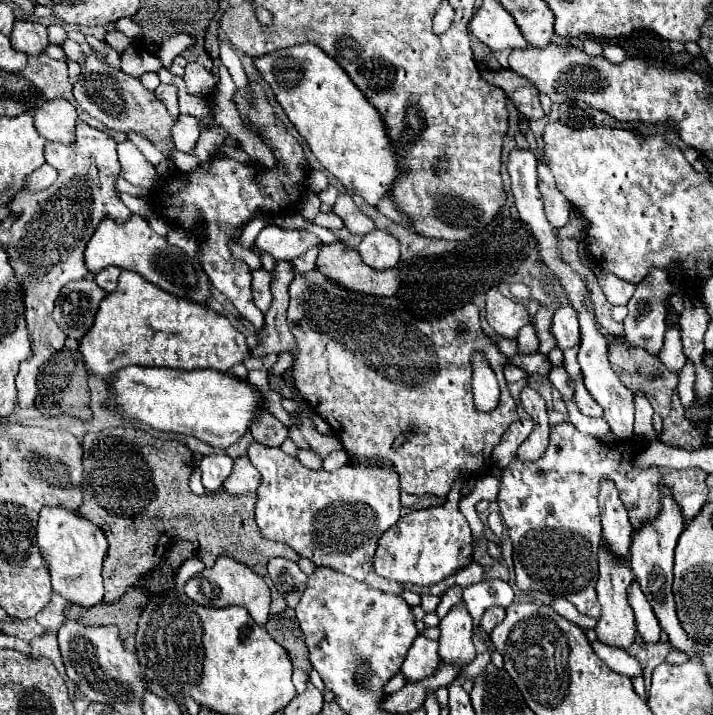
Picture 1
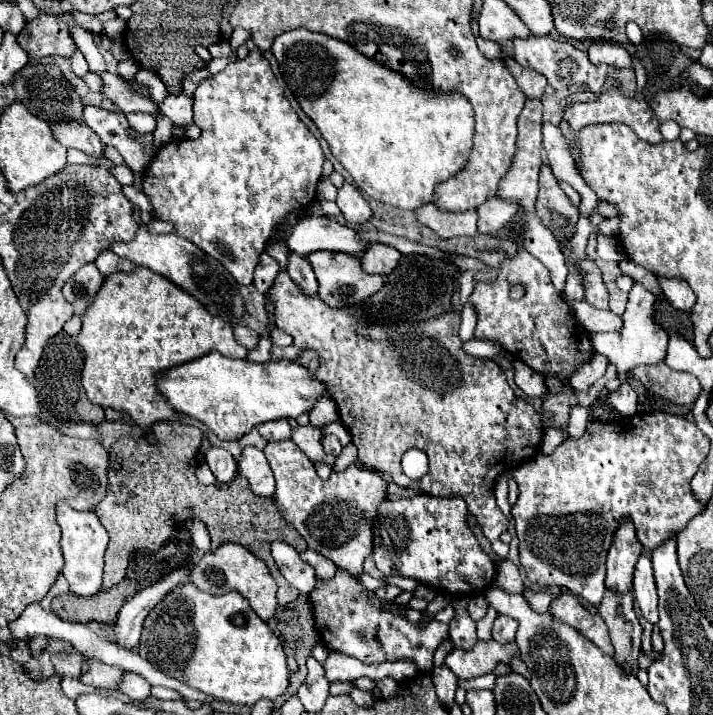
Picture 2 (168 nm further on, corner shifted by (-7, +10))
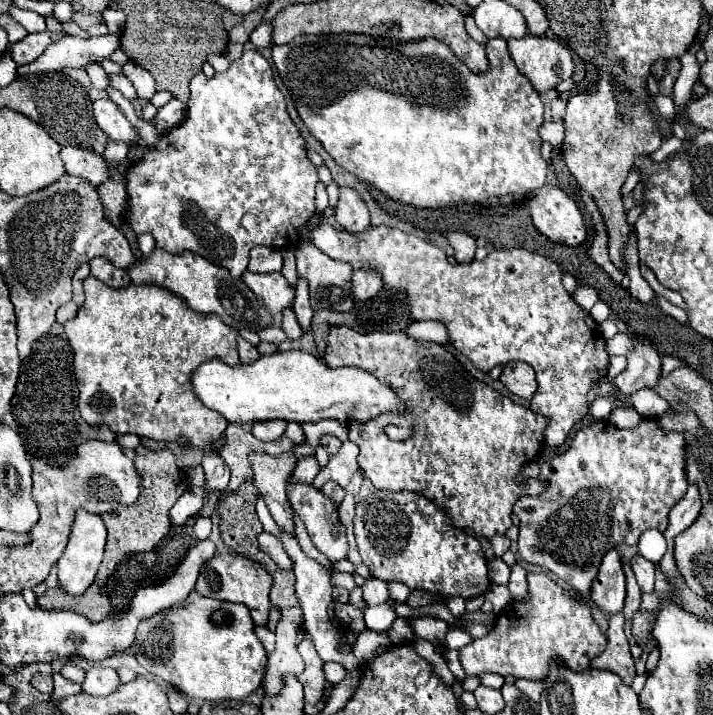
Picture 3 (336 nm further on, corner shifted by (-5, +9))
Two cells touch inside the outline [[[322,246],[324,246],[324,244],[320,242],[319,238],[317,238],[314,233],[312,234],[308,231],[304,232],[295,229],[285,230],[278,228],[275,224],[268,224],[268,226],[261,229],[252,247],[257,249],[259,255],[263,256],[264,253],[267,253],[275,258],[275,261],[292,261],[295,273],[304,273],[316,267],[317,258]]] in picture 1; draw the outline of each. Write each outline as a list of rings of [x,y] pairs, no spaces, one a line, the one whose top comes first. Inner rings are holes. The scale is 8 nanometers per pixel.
[[[268,224],[261,229],[252,247],[257,249],[259,255],[267,253],[275,258],[275,261],[293,261],[318,244],[320,240],[314,233],[295,229],[285,230],[275,224]]]
[[[323,243],[315,245],[307,251],[306,254],[302,254],[302,256],[298,258],[294,258],[292,264],[295,269],[295,273],[304,273],[316,267],[317,258],[319,256],[319,251],[321,251]]]

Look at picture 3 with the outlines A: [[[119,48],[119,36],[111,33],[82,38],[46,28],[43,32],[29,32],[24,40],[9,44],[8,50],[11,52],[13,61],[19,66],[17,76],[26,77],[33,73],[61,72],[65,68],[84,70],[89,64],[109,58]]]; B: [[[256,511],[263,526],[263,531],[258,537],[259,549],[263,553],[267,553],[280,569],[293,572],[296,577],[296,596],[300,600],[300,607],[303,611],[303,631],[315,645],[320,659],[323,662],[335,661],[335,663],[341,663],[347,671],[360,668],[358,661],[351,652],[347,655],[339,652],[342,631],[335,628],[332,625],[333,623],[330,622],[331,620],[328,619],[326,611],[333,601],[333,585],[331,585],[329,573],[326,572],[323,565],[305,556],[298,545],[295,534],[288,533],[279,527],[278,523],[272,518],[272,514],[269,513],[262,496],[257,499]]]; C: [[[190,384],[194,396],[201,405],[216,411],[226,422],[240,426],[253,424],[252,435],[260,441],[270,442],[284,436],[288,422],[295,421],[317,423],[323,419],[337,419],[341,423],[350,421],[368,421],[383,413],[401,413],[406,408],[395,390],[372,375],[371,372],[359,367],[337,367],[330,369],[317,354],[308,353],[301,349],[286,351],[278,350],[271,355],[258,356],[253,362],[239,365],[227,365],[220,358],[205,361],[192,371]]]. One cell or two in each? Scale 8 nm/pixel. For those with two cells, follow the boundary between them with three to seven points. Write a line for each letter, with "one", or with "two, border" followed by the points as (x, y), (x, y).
A: two, border (67, 35), (53, 42), (29, 64), (19, 66)
B: two, border (263, 531), (265, 530), (273, 534), (281, 543), (283, 551), (291, 561), (293, 571)
C: two, border (287, 422), (282, 419), (270, 419), (261, 420), (253, 424)

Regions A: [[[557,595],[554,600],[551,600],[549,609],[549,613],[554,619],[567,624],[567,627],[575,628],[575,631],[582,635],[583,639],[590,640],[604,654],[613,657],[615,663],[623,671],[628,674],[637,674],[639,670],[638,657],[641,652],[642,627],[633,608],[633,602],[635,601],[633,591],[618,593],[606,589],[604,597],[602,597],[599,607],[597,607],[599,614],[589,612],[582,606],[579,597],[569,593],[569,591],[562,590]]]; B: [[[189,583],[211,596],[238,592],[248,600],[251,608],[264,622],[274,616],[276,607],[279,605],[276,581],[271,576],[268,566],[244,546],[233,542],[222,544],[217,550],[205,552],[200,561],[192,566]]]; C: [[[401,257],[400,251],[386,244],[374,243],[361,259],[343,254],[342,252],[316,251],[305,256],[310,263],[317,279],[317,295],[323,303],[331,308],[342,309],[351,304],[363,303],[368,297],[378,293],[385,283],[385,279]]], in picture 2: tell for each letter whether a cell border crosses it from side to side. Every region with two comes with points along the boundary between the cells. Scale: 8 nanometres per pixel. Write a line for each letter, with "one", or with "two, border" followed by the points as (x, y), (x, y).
A: two, border (599, 614), (605, 624), (606, 634), (614, 651), (613, 656)
B: one
C: two, border (361, 259), (360, 264), (364, 271), (370, 274), (381, 275), (385, 278)

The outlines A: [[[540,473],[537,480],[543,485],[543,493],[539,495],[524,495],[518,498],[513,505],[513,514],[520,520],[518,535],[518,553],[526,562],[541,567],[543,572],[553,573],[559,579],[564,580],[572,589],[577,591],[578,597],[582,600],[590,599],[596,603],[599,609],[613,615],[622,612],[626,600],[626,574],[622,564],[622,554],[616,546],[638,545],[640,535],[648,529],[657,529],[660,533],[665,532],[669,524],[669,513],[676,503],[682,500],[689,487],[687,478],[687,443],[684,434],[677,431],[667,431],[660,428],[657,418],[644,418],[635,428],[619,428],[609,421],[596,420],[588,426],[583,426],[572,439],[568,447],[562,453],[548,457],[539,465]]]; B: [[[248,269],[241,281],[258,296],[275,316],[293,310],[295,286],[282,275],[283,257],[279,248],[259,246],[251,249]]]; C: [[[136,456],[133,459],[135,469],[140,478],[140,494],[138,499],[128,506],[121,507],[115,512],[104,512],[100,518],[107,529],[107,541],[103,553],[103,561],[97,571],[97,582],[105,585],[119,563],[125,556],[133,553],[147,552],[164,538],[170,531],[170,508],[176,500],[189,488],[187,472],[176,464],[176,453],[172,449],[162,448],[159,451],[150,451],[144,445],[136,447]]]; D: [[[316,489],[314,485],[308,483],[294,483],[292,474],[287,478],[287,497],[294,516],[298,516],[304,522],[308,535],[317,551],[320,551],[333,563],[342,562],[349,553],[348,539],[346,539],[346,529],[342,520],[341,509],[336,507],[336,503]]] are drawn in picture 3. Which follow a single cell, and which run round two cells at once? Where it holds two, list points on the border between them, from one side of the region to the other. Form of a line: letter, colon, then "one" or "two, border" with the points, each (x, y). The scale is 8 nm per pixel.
A: two, border (615, 548), (613, 547), (601, 559), (591, 585), (589, 598)
B: two, border (247, 271), (257, 273), (280, 272)
C: one
D: one

